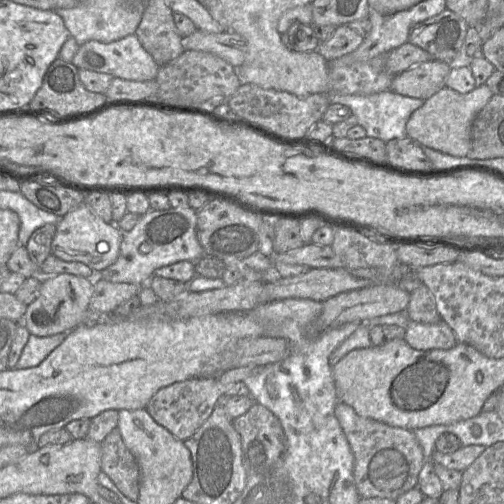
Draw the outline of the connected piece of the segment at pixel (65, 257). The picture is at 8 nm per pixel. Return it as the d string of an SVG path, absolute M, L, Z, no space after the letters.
M83 202L60 218L52 239L51 253L63 261L82 262L94 272L101 272L118 258L122 234L115 223L106 223Z

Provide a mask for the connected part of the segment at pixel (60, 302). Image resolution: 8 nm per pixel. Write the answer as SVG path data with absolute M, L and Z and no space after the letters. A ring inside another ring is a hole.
M60 273L42 277L42 285L37 298L27 305L22 323L30 334L46 337L61 332L70 332L88 318L88 309L94 291L93 279L80 275Z

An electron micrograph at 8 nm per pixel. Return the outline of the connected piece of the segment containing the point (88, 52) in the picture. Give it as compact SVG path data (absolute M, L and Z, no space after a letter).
M135 34L111 43L88 41L79 47L72 63L78 69L110 74L114 78L131 81L155 80L160 68L153 57L143 48Z

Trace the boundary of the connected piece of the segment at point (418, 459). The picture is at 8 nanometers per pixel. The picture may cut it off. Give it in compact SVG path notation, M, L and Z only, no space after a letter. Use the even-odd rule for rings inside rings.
M342 402L335 406L335 416L354 455L353 474L361 498L396 500L400 495L417 487L425 455L414 431L361 417L351 406Z

